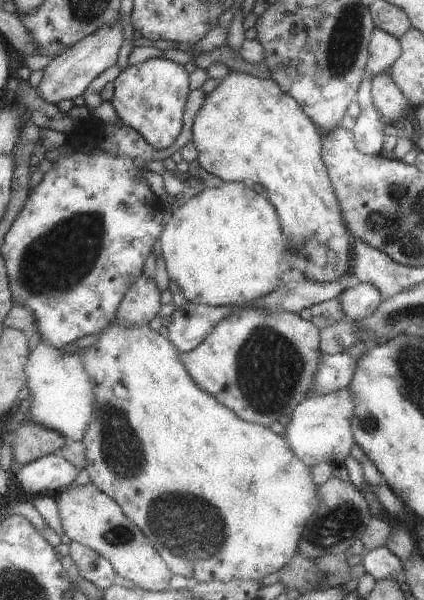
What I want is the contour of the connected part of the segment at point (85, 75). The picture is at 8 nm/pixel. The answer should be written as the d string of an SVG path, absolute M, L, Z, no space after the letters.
M118 17L118 20L114 20L110 25L101 25L95 32L89 33L68 47L66 51L61 51L43 68L42 78L36 87L38 95L52 105L64 99L72 100L77 95L82 95L94 77L116 62L122 39L124 39L122 25Z

